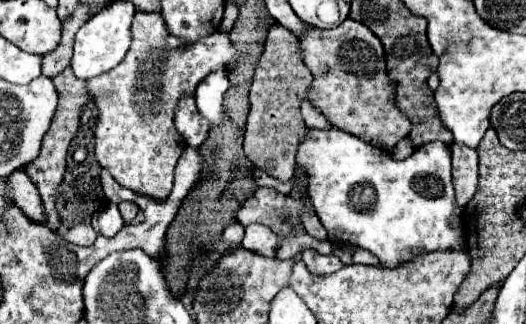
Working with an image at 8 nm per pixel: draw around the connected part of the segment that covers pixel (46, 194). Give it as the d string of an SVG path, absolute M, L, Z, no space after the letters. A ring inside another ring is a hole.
M65 68L61 74L57 74L53 78L53 84L55 84L55 90L59 94L57 110L53 114L53 120L51 120L51 126L49 126L47 134L41 140L39 156L33 162L25 164L25 168L23 168L25 174L31 178L31 182L39 188L43 210L45 210L45 222L41 222L41 224L47 226L49 230L57 230L61 226L61 220L59 220L59 214L57 214L57 208L55 208L55 194L57 194L57 188L59 188L59 184L63 180L65 156L67 156L67 148L69 148L69 144L71 144L71 140L73 140L73 136L77 132L79 118L81 118L81 108L91 100L91 94L87 90L87 82L75 78L71 68Z

